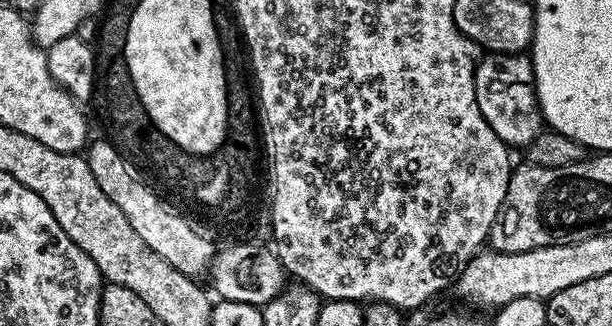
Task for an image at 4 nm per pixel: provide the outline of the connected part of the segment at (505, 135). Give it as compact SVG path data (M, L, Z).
M486 52L477 62L475 99L483 119L499 135L504 145L527 147L543 131L541 109L533 86L533 63L528 56L515 53Z

